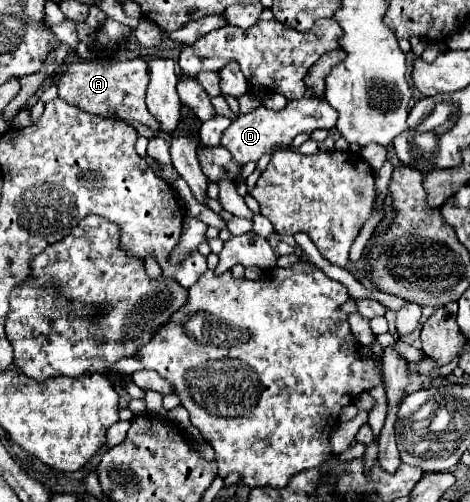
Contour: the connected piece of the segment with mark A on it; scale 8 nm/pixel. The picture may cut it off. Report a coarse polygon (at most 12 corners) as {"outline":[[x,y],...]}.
{"outline":[[144,59],[70,63],[58,97],[154,133]]}

